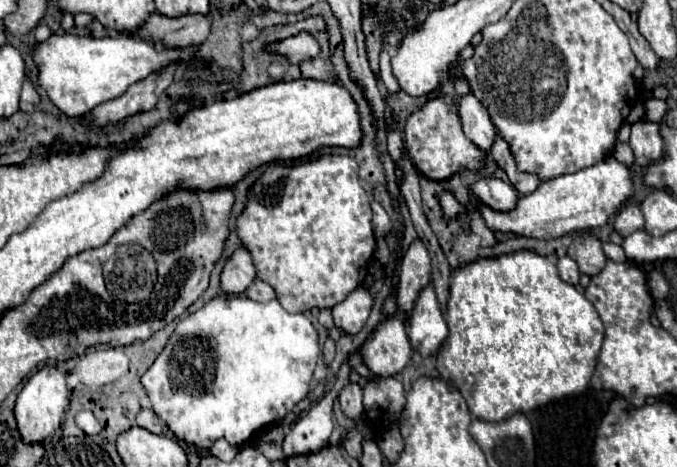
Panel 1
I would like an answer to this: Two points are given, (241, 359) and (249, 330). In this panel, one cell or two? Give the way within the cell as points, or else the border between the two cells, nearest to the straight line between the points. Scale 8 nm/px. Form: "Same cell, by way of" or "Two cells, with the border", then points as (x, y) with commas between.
Same cell, by way of (248, 345)

